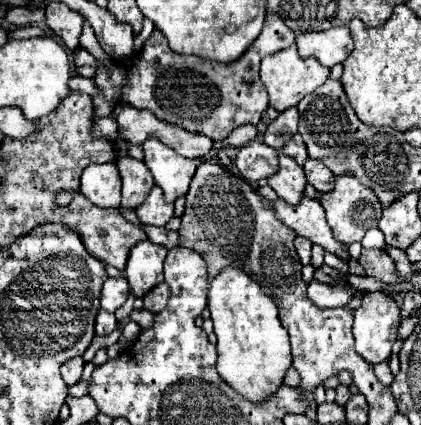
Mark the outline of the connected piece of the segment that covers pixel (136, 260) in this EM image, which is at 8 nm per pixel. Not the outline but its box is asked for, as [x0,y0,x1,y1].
[126,240,168,296]

